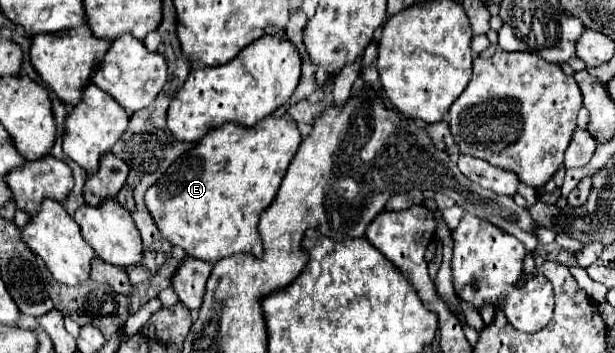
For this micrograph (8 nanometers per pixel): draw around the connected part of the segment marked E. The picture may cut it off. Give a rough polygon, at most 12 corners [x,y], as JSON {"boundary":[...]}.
{"boundary":[[271,115],[213,129],[147,189],[195,259],[261,257],[299,143]]}

